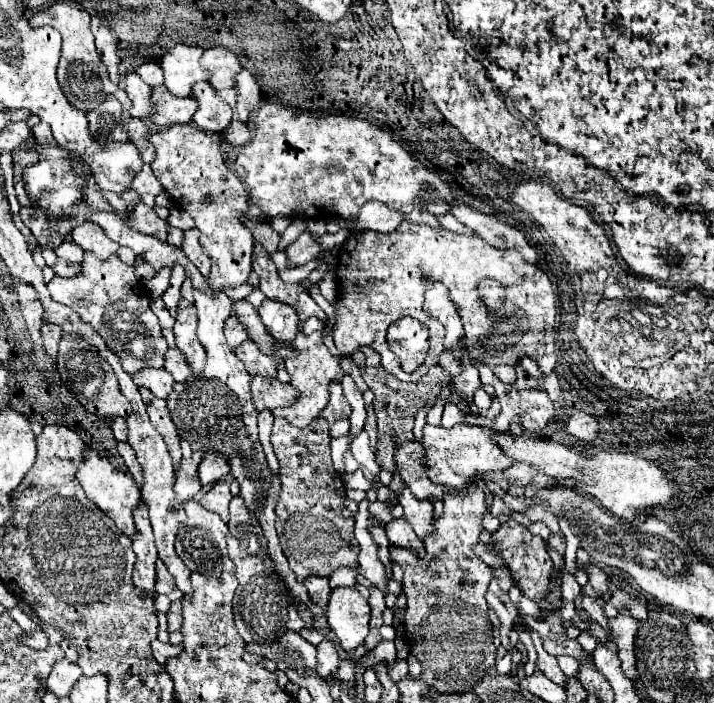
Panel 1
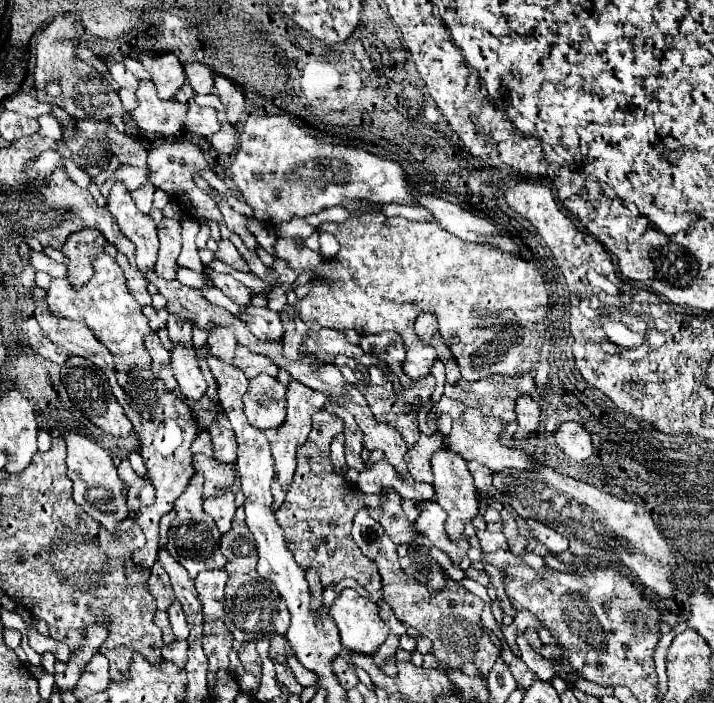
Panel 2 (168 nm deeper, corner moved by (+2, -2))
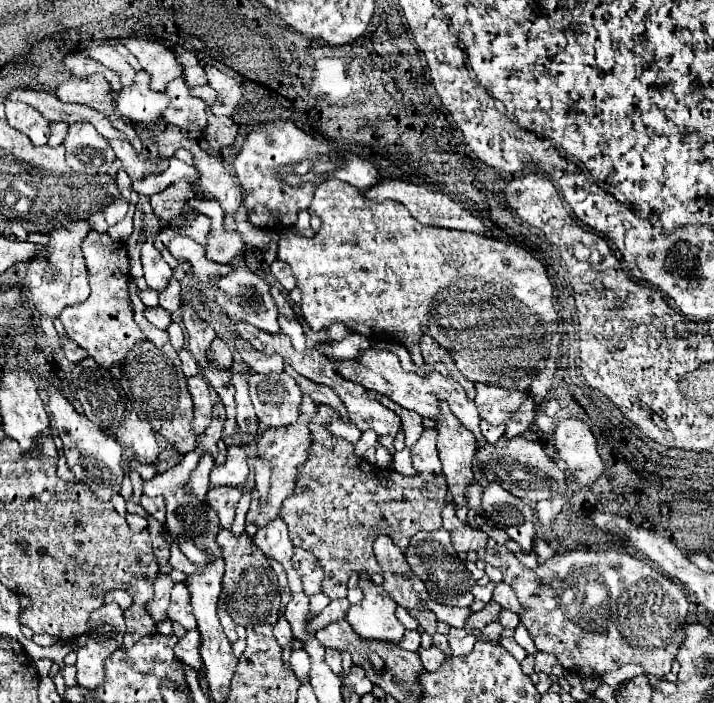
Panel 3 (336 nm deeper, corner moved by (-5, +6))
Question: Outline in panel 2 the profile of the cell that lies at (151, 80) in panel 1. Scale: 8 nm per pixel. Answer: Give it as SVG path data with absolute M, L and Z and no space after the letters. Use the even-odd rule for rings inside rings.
M124 58L122 64L124 64L136 78L140 78L140 80L142 80L142 78L150 78L150 74L142 68L142 64L140 64L138 60L134 60L134 58Z

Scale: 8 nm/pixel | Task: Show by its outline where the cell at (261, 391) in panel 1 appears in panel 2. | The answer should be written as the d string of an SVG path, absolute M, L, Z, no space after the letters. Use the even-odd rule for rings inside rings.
M268 374L252 378L244 394L248 422L260 430L280 428L286 420L286 392L288 388Z

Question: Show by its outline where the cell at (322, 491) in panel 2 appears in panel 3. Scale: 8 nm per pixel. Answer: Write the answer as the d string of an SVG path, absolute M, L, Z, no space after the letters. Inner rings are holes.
M319 406L317 414L309 422L313 444L309 458L299 468L297 486L281 506L281 518L289 526L289 538L293 546L309 550L317 556L325 578L323 594L331 600L345 598L347 580L353 572L381 574L381 568L373 554L375 536L388 535L403 552L409 540L421 530L441 528L443 498L447 492L445 476L417 474L403 476L395 470L377 468L365 458L353 454L353 444L333 436L329 424L335 410ZM378 512L384 512L384 520ZM376 513L376 514L375 514Z

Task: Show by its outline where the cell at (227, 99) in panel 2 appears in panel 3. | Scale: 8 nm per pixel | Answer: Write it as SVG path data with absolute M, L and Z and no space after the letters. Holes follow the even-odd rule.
M207 66L205 68L207 72L207 78L209 78L209 86L217 90L217 102L211 106L213 114L221 114L221 116L231 116L233 110L239 106L243 94L241 94L241 88L239 88L239 82L231 76L227 76L225 72L213 68L213 66Z

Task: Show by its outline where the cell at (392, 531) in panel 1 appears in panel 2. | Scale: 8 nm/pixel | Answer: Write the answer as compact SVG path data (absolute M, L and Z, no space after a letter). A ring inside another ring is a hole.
M402 544L398 546L400 566L406 574L414 576L420 584L424 584L430 592L440 592L446 588L444 570L436 560L432 558L430 550L426 546L418 544Z

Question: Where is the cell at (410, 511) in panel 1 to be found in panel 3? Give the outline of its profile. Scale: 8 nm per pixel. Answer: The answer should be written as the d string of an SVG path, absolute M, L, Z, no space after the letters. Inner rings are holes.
M451 512L451 522L445 522L445 524L451 526L449 534L451 534L453 548L457 552L469 552L469 550L479 550L481 546L483 548L487 546L487 534L483 530L467 526L465 522L459 522L455 512Z

